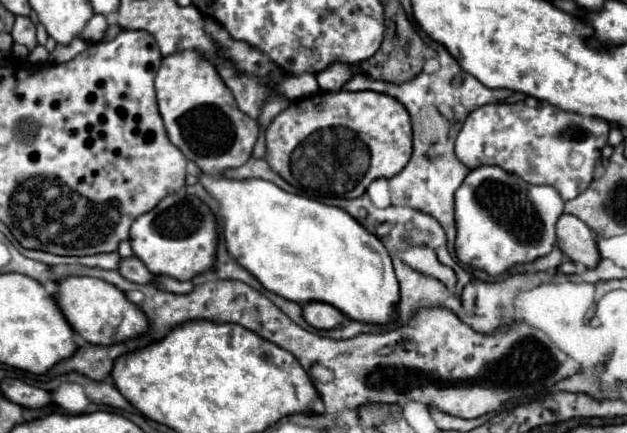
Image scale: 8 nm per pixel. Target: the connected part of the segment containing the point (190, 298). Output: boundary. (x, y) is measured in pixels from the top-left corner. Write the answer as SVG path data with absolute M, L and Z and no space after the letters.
M83 267L83 269L79 269L79 275L99 277L103 281L117 285L121 291L139 289L145 295L145 301L139 307L151 321L151 327L147 333L149 341L163 339L165 335L169 335L169 331L173 331L175 327L179 327L187 321L205 319L205 321L213 321L213 323L237 323L237 325L243 325L243 327L255 331L263 339L283 347L291 355L295 355L295 359L303 365L303 369L307 373L311 373L311 367L315 367L315 365L321 365L321 367L333 371L333 379L329 383L321 383L319 379L315 379L315 387L323 401L369 401L369 397L375 395L375 391L369 391L369 375L373 373L373 345L385 343L377 335L359 335L359 337L347 339L347 341L333 341L329 337L315 335L311 331L301 329L281 309L277 309L265 295L261 295L259 291L255 291L253 287L249 287L247 283L241 283L241 281L209 281L209 283L197 285L195 291L189 295L175 295L175 293L157 289L155 285L135 285L135 283L127 281L125 277L121 277L119 271L103 271L103 269Z

